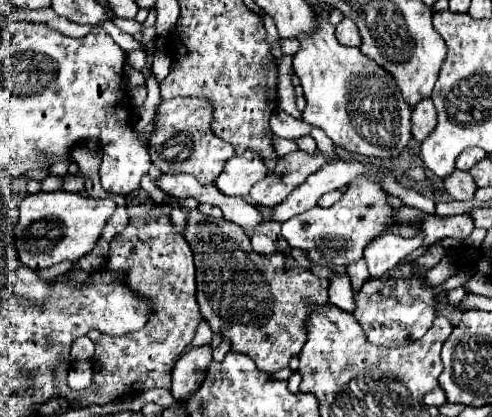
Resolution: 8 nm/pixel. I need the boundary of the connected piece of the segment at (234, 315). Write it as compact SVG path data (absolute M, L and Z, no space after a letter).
M182 209L186 219L184 237L192 247L196 263L196 285L198 285L198 305L202 317L210 323L212 331L228 337L232 341L232 351L246 353L254 359L256 367L266 373L276 373L288 367L292 355L298 355L306 343L304 321L310 313L308 303L328 303L328 279L312 275L308 269L300 267L290 255L274 253L274 259L254 253L250 239L242 227L226 219L214 219L198 209Z

